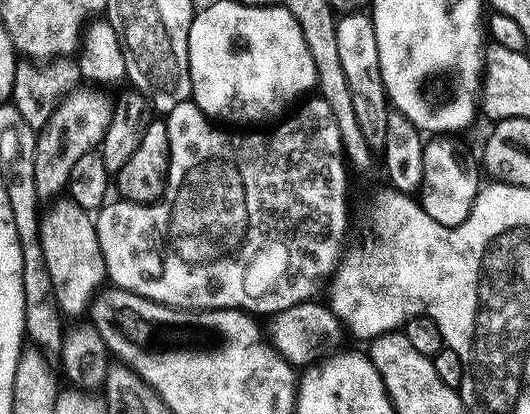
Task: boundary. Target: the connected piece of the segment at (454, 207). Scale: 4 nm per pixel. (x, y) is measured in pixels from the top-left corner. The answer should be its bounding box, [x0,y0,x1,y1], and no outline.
[421,135,481,225]

